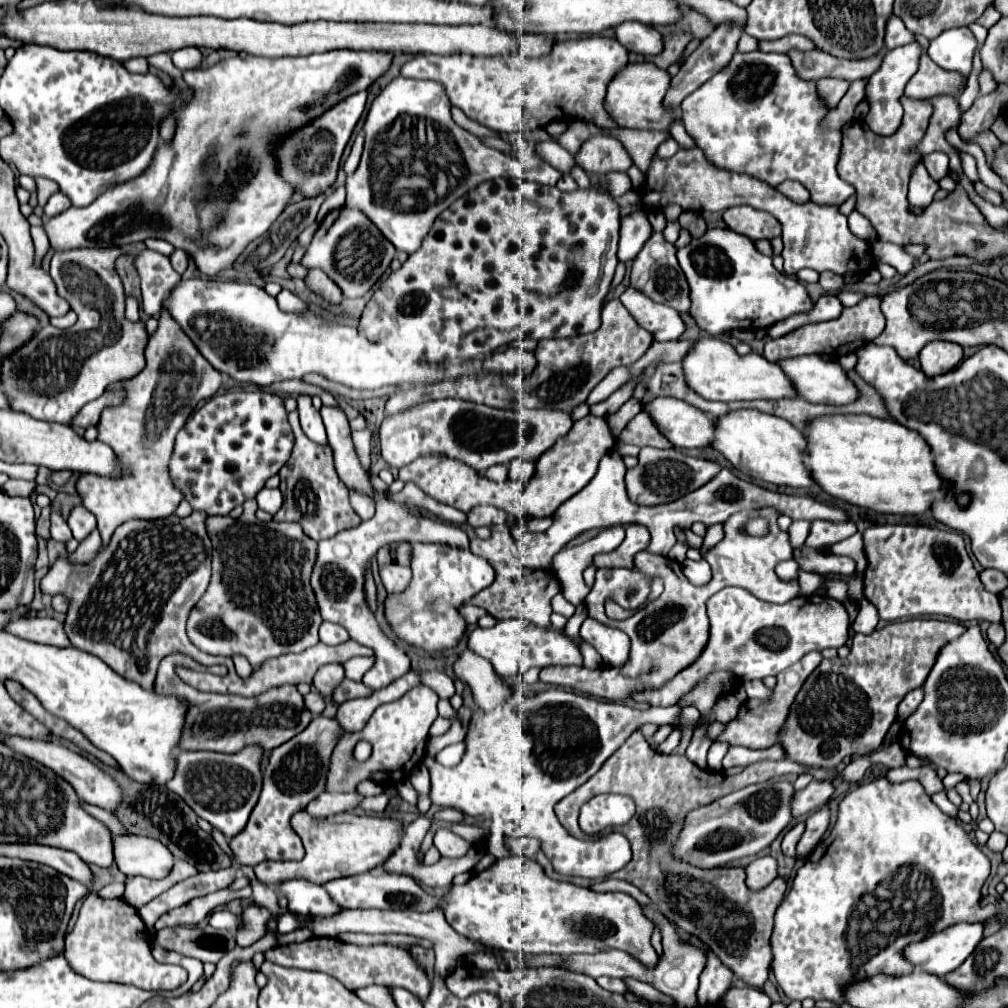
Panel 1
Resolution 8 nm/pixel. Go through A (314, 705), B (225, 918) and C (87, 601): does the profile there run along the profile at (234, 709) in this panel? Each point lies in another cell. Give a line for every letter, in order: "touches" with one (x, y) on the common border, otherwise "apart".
A: touches (306, 706)
B: apart
C: touches (177, 653)

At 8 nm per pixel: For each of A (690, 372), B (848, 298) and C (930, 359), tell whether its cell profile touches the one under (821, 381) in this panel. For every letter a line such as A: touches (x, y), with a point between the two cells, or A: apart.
A: touches (787, 377)
B: apart
C: apart

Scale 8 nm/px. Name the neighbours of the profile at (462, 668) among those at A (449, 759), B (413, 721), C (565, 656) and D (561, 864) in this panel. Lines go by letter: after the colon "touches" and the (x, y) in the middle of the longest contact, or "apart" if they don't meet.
A: apart
B: apart
C: touches (482, 657)
D: touches (498, 705)

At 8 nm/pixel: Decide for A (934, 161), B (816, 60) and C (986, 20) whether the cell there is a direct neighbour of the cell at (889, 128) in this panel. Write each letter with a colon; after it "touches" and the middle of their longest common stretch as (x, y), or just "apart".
A: apart
B: touches (878, 67)
C: apart

